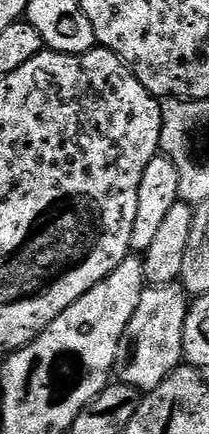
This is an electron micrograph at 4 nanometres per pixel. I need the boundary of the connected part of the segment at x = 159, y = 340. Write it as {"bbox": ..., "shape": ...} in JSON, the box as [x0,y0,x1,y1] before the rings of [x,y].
{"bbox":[114,283,189,393],"shape":[[[176,283],[145,286],[138,309],[134,309],[134,317],[130,317],[130,325],[126,325],[126,333],[122,333],[122,341],[118,345],[114,375],[119,382],[147,393],[162,385],[162,381],[181,366],[189,306],[189,296]]]}

